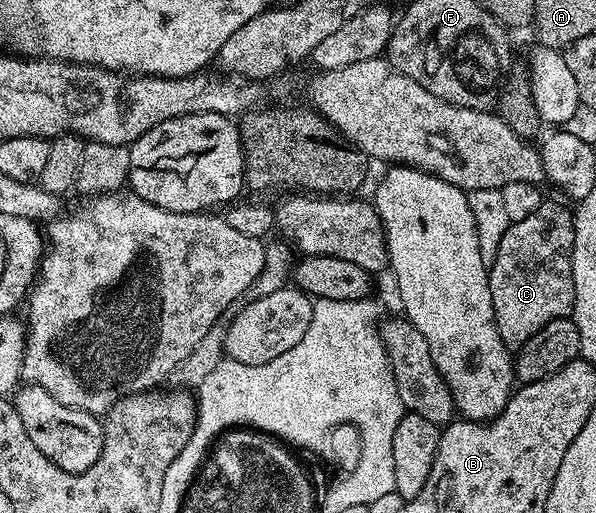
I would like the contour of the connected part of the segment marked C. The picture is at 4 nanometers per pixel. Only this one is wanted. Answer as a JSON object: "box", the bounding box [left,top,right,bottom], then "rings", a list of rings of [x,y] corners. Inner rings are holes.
{"box":[488,199,574,350],"rings":[[[545,199],[534,214],[509,223],[506,234],[498,246],[498,254],[488,270],[490,298],[494,302],[494,318],[498,334],[510,350],[520,348],[546,322],[563,316],[571,317],[574,306],[574,274],[572,273],[572,247],[574,246],[574,212],[564,204]]]}

